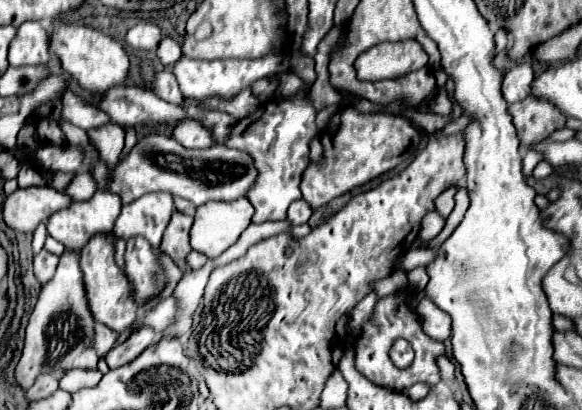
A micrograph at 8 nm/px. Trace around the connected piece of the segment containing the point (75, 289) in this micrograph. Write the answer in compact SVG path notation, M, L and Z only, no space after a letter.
M64 251L60 255L60 263L56 269L56 275L42 287L38 303L30 315L28 327L26 327L26 341L24 341L24 351L22 359L16 367L16 381L22 389L30 389L40 373L56 373L56 371L68 371L76 367L86 367L86 369L96 369L98 363L98 353L92 345L94 341L94 317L90 315L90 309L86 307L86 287L82 285L82 269L80 269L80 259L78 253L74 251Z

